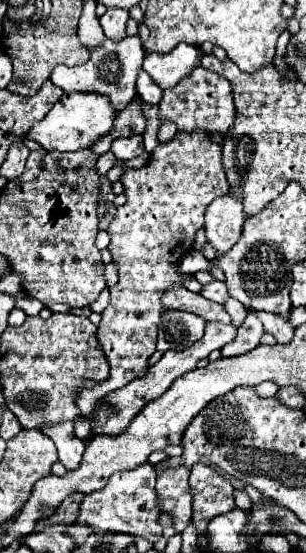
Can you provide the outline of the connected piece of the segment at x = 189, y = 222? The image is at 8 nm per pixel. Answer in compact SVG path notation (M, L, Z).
M193 130L193 132L177 132L173 140L157 144L157 148L151 152L151 160L147 166L141 166L137 170L127 168L121 176L123 194L127 196L127 202L117 208L115 218L111 220L107 234L111 238L109 252L113 256L113 262L117 266L119 282L111 286L111 302L103 310L103 318L99 322L97 340L101 344L101 352L109 362L109 378L101 384L97 384L91 390L83 390L77 396L77 402L89 402L89 400L101 400L107 392L113 392L131 380L145 376L149 370L149 356L155 352L157 342L157 330L161 324L161 316L167 310L161 304L161 298L167 290L181 286L185 278L191 278L193 274L183 274L179 264L183 256L193 248L195 232L203 228L203 216L205 208L217 198L231 192L231 186L225 178L225 170L221 164L221 144L211 142L207 130Z

